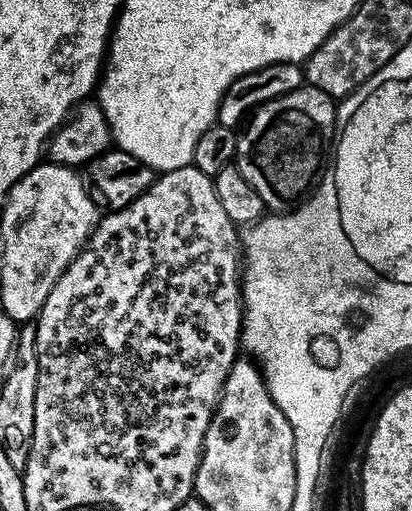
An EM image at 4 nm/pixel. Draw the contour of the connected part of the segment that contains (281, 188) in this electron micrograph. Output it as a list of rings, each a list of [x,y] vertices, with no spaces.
[[[302,84],[295,92],[275,96],[255,109],[240,123],[237,130],[237,156],[235,165],[243,172],[243,180],[263,196],[263,204],[273,212],[288,212],[313,197],[314,190],[322,185],[323,175],[331,162],[331,147],[338,133],[338,103],[327,92]]]

